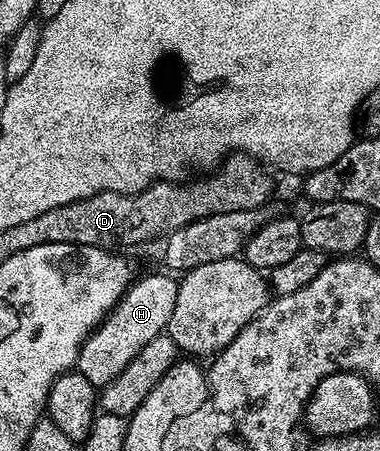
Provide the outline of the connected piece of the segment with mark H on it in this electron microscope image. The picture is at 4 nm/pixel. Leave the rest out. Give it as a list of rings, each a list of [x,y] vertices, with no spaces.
[[[173,275],[142,276],[131,283],[126,293],[116,302],[114,309],[106,315],[97,328],[90,333],[90,337],[82,344],[78,355],[76,370],[92,382],[95,390],[101,390],[117,378],[124,371],[124,366],[152,342],[152,338],[166,332],[168,322],[172,318],[172,309],[176,306],[178,280]]]

